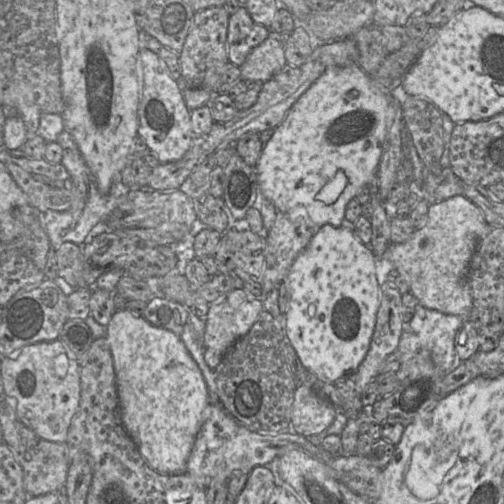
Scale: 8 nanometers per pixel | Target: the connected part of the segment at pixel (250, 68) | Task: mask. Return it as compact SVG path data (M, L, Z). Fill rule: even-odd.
M266 38L255 47L239 67L246 82L266 82L287 64L284 46L274 38Z

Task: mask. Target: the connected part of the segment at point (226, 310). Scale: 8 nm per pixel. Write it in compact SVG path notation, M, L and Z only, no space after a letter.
M233 289L224 299L209 305L208 313L205 317L205 332L202 338L204 359L209 368L213 370L219 365L231 346L249 332L263 309L262 301L251 297L244 289Z

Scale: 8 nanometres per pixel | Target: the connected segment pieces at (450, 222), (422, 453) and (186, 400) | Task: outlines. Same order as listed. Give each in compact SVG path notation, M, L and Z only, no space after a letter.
M464 195L430 204L425 225L404 243L390 243L381 257L389 259L407 278L419 304L448 315L468 317L473 304L467 272L488 224L481 210Z
M423 445L414 447L411 463L405 475L405 484L418 499L426 500L435 497L439 485L434 483L436 454Z
M126 308L114 312L106 327L106 338L116 375L121 424L152 469L165 475L184 473L204 420L204 410L211 402L199 367L188 353L180 336L153 326L142 316L135 316Z

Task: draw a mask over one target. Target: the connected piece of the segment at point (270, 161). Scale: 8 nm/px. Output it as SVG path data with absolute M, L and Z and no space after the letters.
M352 63L342 67L327 69L294 103L284 120L274 129L273 135L264 146L256 165L261 195L269 200L277 211L287 213L291 219L310 221L317 229L325 224L335 227L344 225L345 210L348 202L352 198L355 198L358 191L366 185L368 179L376 174L387 130L396 112L396 104L397 100L391 96L391 92L384 91L358 64Z

